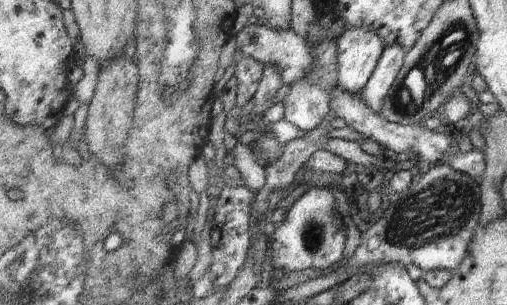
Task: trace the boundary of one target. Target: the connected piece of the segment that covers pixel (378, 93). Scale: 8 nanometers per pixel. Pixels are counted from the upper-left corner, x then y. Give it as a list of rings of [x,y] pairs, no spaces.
[[[391,44],[391,46],[384,48],[373,75],[360,93],[360,99],[365,106],[369,106],[371,112],[375,112],[380,117],[383,100],[395,83],[397,72],[403,66],[405,54],[406,50],[403,50],[399,44]]]

